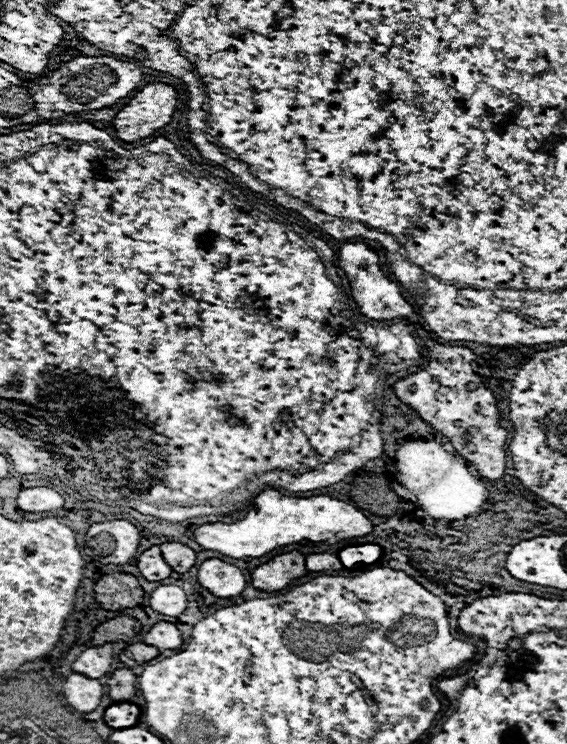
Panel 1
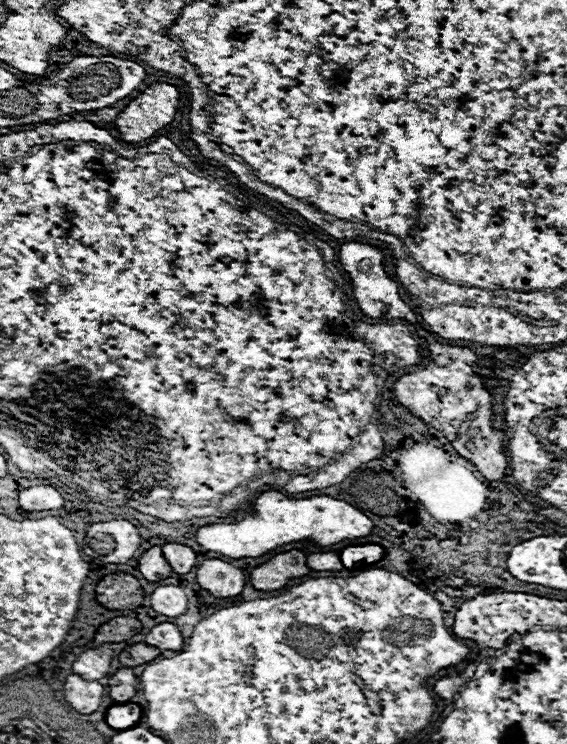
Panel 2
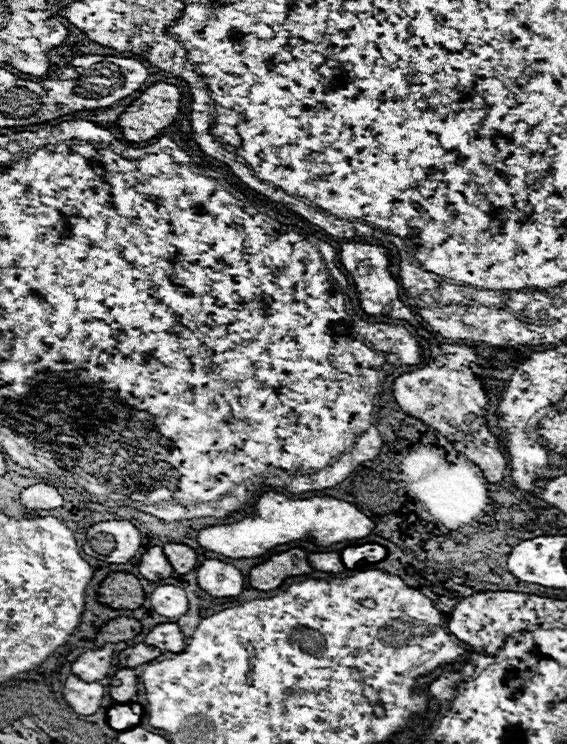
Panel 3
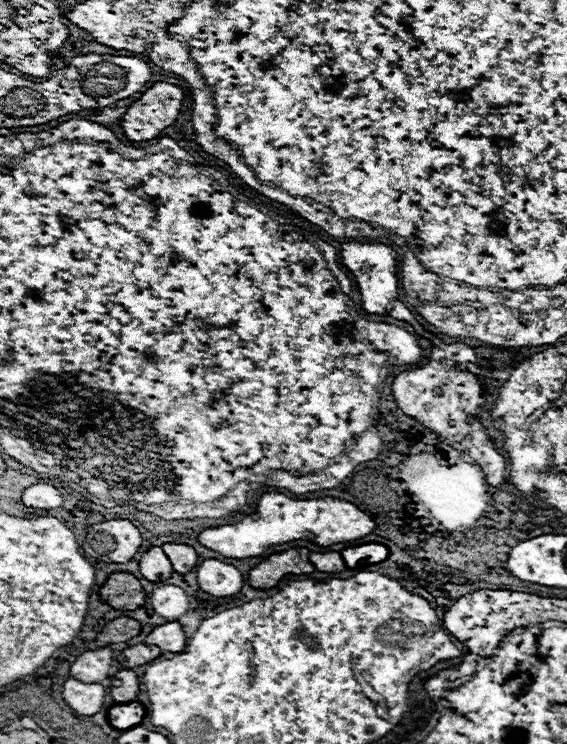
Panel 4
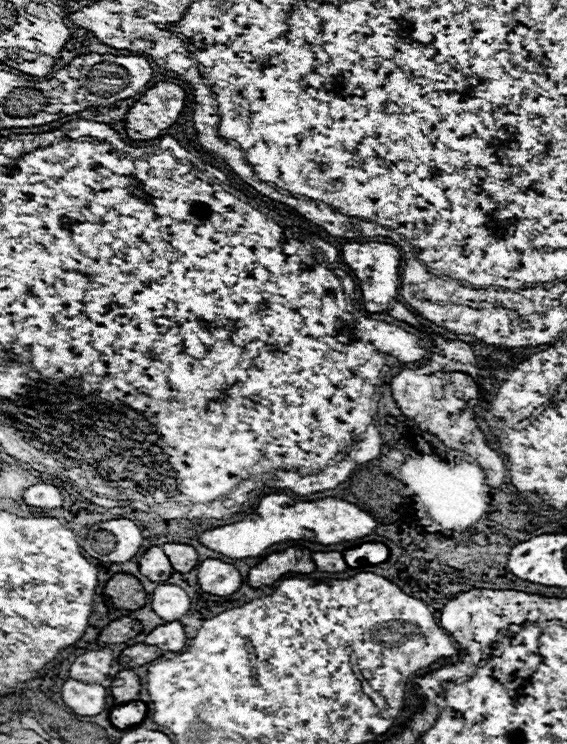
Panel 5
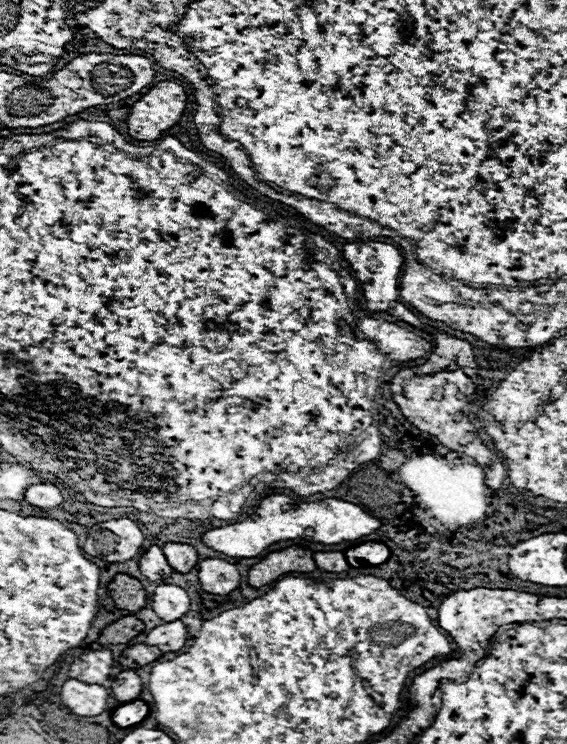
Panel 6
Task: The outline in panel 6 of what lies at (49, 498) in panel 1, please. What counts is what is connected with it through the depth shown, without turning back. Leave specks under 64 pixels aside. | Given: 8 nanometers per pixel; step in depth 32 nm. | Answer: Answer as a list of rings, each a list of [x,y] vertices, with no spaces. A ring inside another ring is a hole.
[[[32,484],[26,488],[24,498],[38,508],[56,508],[62,504],[62,494],[54,484]]]

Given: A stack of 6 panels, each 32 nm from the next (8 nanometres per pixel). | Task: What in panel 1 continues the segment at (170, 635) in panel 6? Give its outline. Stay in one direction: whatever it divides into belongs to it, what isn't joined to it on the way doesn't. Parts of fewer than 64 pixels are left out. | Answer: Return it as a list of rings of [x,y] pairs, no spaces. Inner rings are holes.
[[[158,622],[144,636],[144,644],[152,644],[160,650],[178,650],[182,646],[182,634],[172,622]]]

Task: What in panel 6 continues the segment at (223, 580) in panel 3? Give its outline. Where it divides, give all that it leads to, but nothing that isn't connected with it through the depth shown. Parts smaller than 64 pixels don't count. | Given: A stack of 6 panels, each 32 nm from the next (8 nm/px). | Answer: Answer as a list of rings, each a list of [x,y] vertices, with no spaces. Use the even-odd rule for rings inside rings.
[[[206,558],[198,564],[198,578],[206,592],[232,592],[240,584],[240,572],[234,564],[220,558]]]

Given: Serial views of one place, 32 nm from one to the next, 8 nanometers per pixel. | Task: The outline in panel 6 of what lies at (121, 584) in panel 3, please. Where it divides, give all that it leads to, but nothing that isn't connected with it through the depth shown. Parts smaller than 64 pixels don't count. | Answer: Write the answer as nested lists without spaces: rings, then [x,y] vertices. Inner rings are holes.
[[[116,574],[114,580],[108,586],[108,592],[112,594],[112,600],[116,608],[128,610],[128,612],[138,612],[146,606],[146,590],[144,586],[126,574]]]

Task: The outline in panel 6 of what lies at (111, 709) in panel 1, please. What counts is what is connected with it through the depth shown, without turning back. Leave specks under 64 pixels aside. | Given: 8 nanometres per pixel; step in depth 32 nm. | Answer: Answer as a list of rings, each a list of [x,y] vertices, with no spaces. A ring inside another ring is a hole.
[[[132,700],[112,710],[112,722],[118,728],[128,728],[142,722],[150,714],[150,706],[144,700]]]

